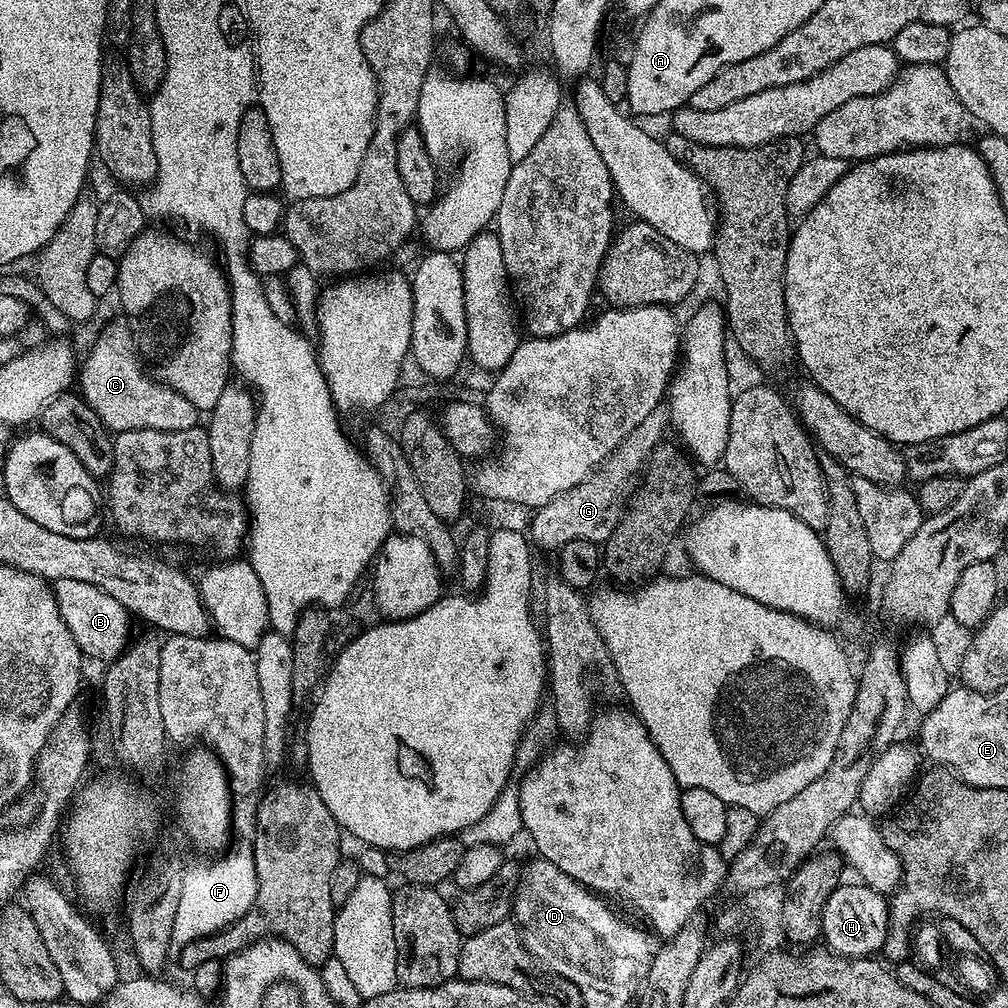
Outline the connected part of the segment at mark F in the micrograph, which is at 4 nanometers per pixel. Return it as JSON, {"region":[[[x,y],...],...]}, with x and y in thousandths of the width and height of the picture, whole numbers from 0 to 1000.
{"region":[[[231,836],[221,847],[215,848],[207,857],[194,857],[181,869],[181,891],[177,891],[177,908],[173,911],[171,936],[176,941],[185,939],[201,929],[213,929],[230,920],[248,903],[254,890],[254,860],[249,836]]]}

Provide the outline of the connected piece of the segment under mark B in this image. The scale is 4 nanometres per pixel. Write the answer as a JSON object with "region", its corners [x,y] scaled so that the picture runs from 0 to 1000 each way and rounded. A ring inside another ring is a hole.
{"region":[[[65,573],[55,576],[54,590],[60,611],[84,652],[92,651],[95,655],[110,657],[123,648],[129,638],[129,609],[114,593],[105,589],[105,585],[89,581],[89,577],[73,577],[73,573]]]}

